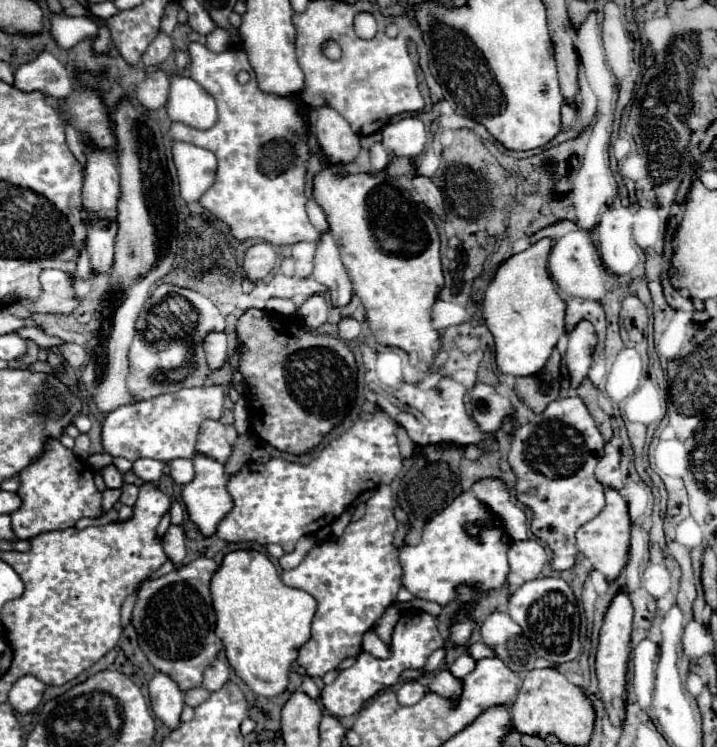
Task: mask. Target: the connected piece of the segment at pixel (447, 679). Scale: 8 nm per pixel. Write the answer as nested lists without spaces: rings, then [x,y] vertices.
[[[448,670],[438,672],[432,676],[428,688],[440,696],[448,696],[448,698],[456,698],[460,694],[460,680],[454,678]]]

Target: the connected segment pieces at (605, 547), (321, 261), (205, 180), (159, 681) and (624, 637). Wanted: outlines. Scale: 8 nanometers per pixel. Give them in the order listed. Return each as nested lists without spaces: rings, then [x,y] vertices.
[[[606,488],[606,506],[598,516],[594,516],[594,520],[578,528],[576,540],[578,540],[578,550],[586,558],[590,558],[592,566],[600,570],[606,580],[614,580],[620,574],[622,566],[626,564],[628,546],[630,546],[630,516],[626,502],[616,488]]]
[[[328,232],[320,234],[320,240],[316,242],[316,256],[314,256],[314,272],[312,278],[320,284],[326,284],[330,288],[332,304],[344,306],[350,302],[352,296],[352,282],[342,266],[338,246],[334,244],[332,236]]]
[[[188,142],[172,144],[174,164],[180,180],[180,194],[186,202],[196,202],[212,186],[216,172],[216,156]]]
[[[156,674],[150,680],[150,702],[156,718],[160,718],[170,730],[182,724],[180,714],[184,708],[184,694],[170,676]]]
[[[618,588],[616,596],[612,598],[604,622],[600,628],[600,638],[598,638],[598,650],[596,650],[596,676],[598,676],[598,688],[602,702],[606,706],[606,712],[610,716],[610,722],[614,726],[622,726],[624,722],[624,706],[626,706],[626,684],[628,684],[628,642],[630,642],[630,632],[632,632],[632,602],[626,594],[624,588]]]

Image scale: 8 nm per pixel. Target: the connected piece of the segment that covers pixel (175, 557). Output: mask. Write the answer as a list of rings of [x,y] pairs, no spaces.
[[[176,524],[170,526],[168,532],[164,534],[164,552],[168,554],[168,558],[174,564],[180,564],[186,556],[186,534],[184,534],[184,526]]]

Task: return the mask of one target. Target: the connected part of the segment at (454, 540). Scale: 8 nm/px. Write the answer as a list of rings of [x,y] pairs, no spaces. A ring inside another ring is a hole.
[[[470,490],[462,492],[452,500],[438,516],[434,516],[426,526],[420,544],[400,548],[400,564],[404,570],[402,584],[416,598],[438,602],[448,606],[458,598],[458,586],[472,586],[478,592],[488,592],[506,584],[508,576],[508,550],[510,536],[504,530],[500,518],[486,508]],[[466,524],[478,526],[480,534],[470,534]]]

